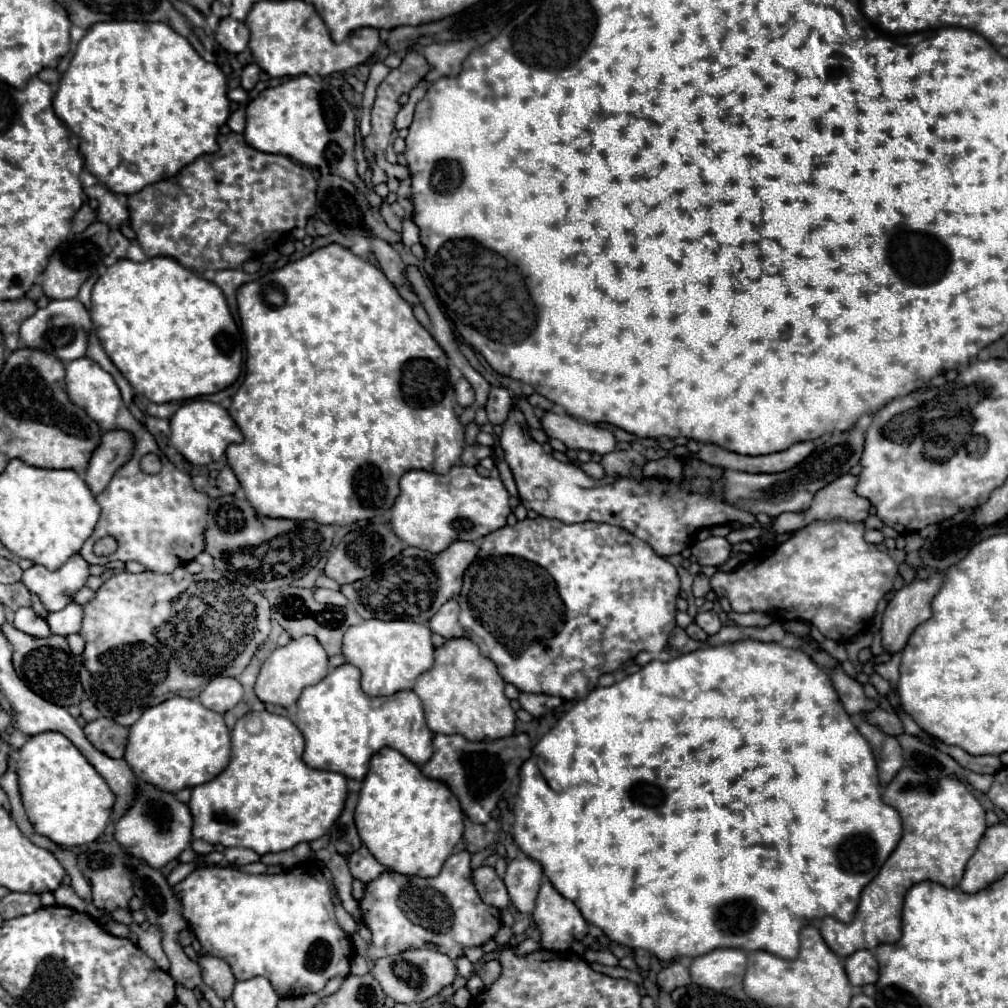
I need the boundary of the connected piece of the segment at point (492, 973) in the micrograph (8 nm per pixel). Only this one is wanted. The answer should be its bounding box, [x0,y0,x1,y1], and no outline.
[479,961,501,987]

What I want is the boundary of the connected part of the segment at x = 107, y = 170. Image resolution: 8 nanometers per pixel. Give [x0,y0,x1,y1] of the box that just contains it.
[53,21,229,193]

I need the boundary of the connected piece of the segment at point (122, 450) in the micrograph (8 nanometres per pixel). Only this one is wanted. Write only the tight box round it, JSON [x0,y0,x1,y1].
[85,431,133,495]

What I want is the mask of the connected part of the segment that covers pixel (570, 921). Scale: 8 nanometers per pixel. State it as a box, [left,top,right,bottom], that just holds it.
[531,881,587,951]

